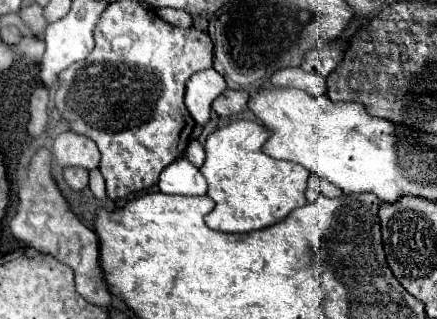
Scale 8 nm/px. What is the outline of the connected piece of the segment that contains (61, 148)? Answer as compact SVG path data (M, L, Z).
M71 131L61 133L53 141L51 153L55 163L61 167L83 167L87 171L93 171L99 167L99 161L101 161L101 153L97 145L89 137L77 135Z

